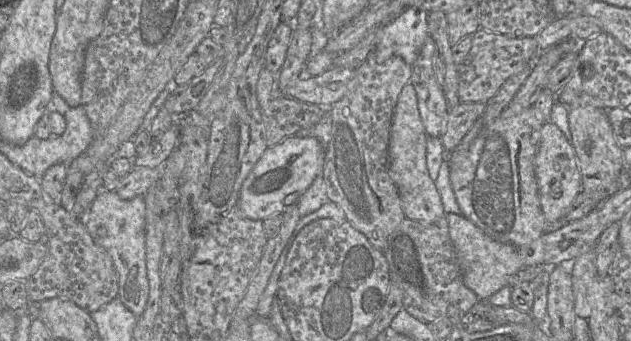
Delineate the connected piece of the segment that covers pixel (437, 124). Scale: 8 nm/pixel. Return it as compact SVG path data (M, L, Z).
M428 35L412 65L409 81L415 88L419 114L428 137L442 137L448 119L445 95L433 68L436 52L435 41Z

